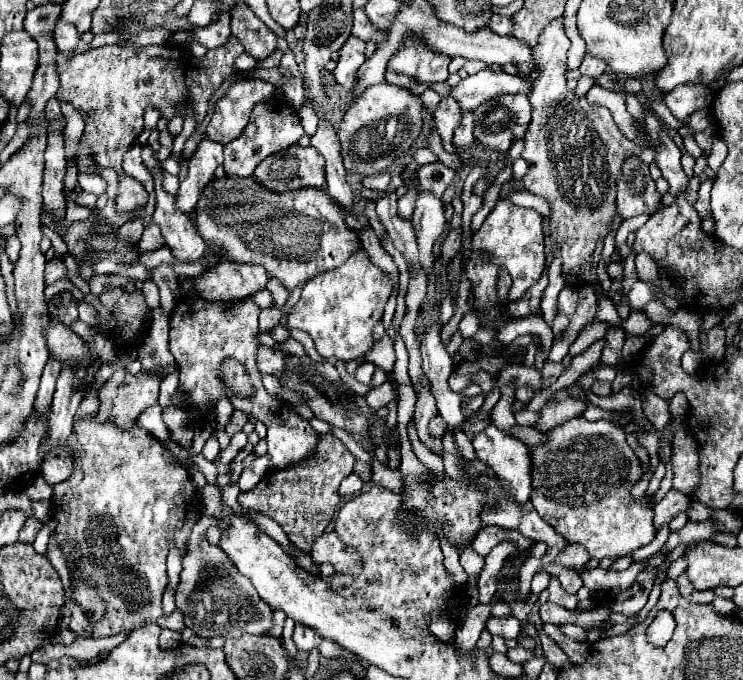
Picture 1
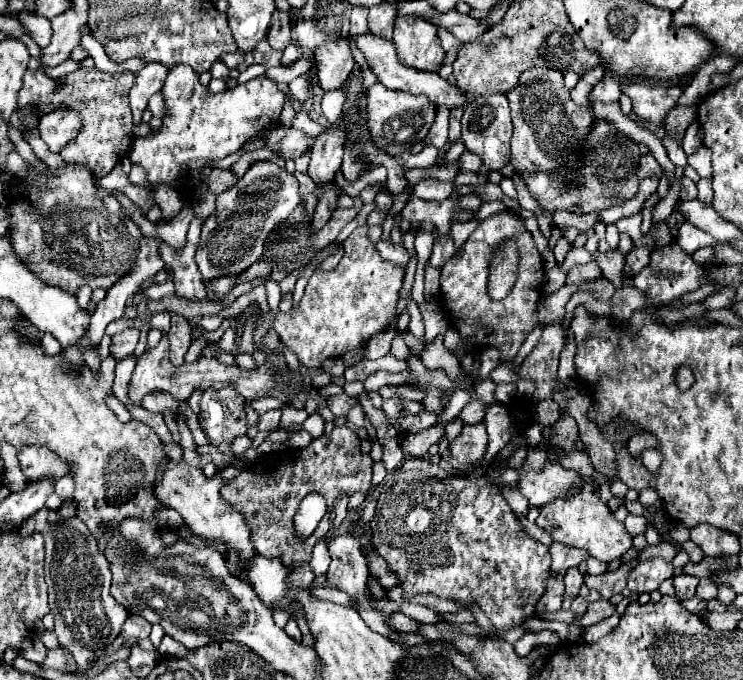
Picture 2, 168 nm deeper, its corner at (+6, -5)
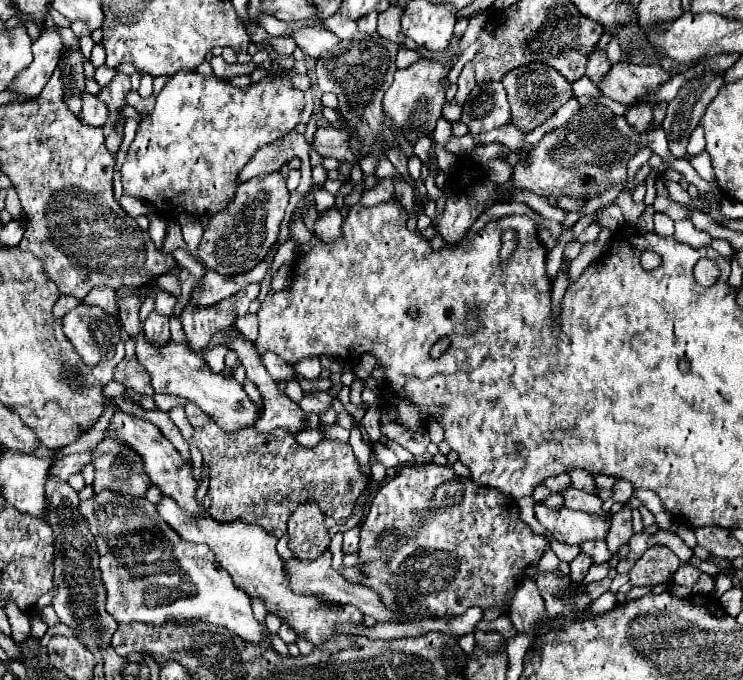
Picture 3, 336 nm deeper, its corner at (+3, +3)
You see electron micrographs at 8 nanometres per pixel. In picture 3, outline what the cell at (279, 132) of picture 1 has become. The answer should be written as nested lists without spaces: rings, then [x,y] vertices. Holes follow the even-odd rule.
[[[335,126],[317,128],[313,146],[321,156],[331,156],[337,158],[339,162],[349,162],[353,158],[349,148],[349,138],[351,136],[345,128],[335,128]]]

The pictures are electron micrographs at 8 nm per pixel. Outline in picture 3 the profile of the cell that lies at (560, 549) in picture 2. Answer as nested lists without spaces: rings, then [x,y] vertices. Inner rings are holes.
[[[589,540],[589,542],[583,542],[581,544],[581,552],[593,556],[595,564],[603,564],[603,562],[607,562],[611,558],[611,552],[609,552],[605,540]]]

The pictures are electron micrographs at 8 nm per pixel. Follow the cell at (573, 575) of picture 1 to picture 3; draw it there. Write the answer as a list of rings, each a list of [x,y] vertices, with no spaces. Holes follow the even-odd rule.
[[[581,552],[581,554],[571,562],[571,576],[573,576],[573,580],[583,580],[583,578],[587,576],[589,566],[593,566],[593,558]]]

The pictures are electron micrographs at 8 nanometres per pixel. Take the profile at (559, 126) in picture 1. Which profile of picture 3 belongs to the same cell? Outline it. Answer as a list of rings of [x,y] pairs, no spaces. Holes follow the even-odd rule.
[[[525,64],[519,66],[503,76],[503,86],[507,90],[507,100],[511,106],[511,122],[521,130],[521,132],[533,132],[539,124],[543,124],[557,108],[561,108],[569,96],[569,82],[553,68],[547,64]]]

